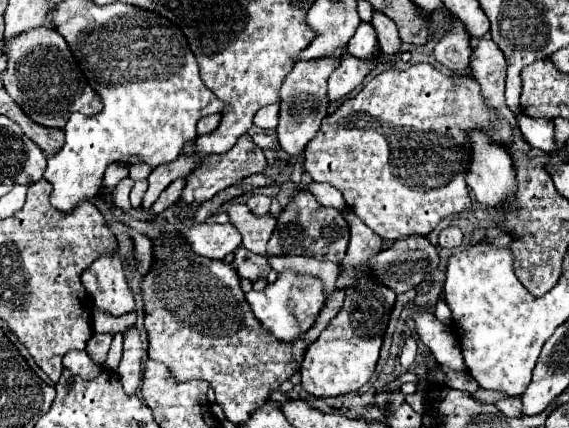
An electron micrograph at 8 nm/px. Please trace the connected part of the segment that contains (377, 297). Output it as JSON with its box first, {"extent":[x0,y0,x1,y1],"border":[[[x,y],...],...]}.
{"extent":[300,207,396,397],"border":[[[344,207],[342,215],[346,217],[350,227],[350,245],[342,267],[354,267],[356,281],[346,289],[344,305],[330,321],[330,327],[326,327],[304,353],[304,361],[300,367],[302,387],[310,395],[320,397],[336,397],[358,391],[372,377],[396,299],[396,293],[390,287],[378,283],[372,277],[372,269],[368,267],[368,259],[382,251],[382,239],[352,209]]]}

